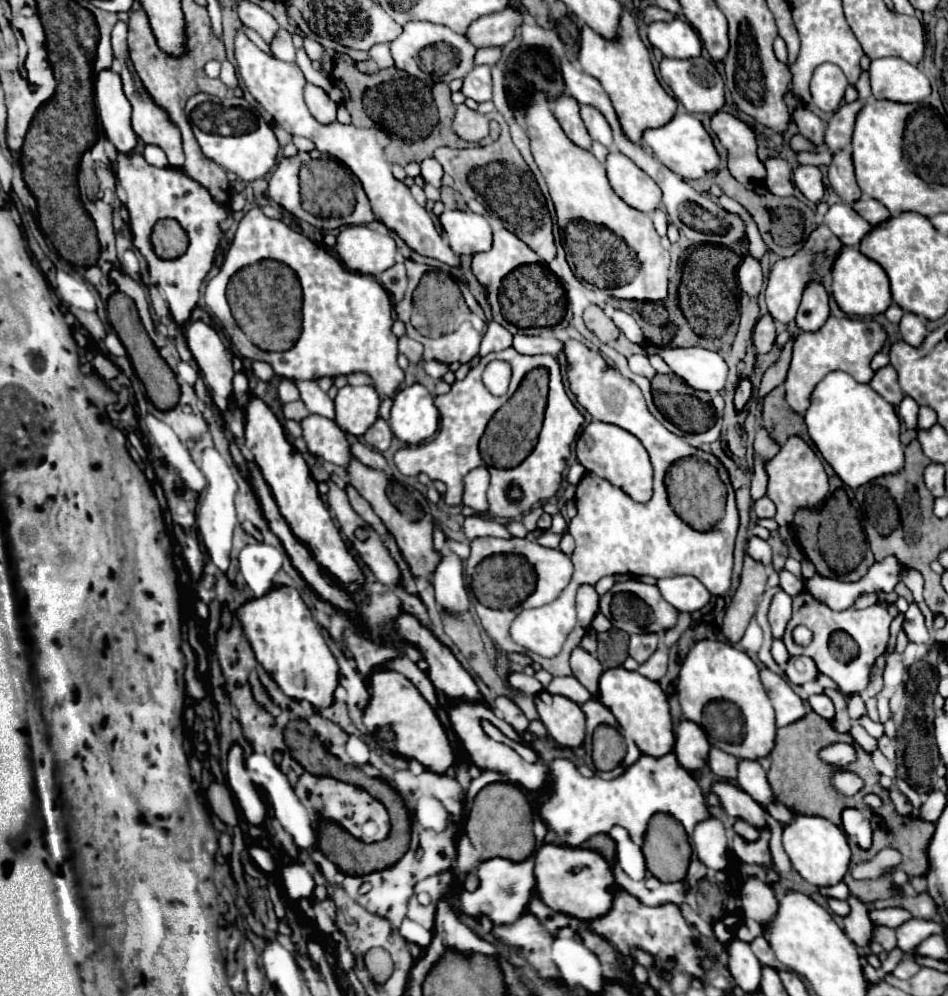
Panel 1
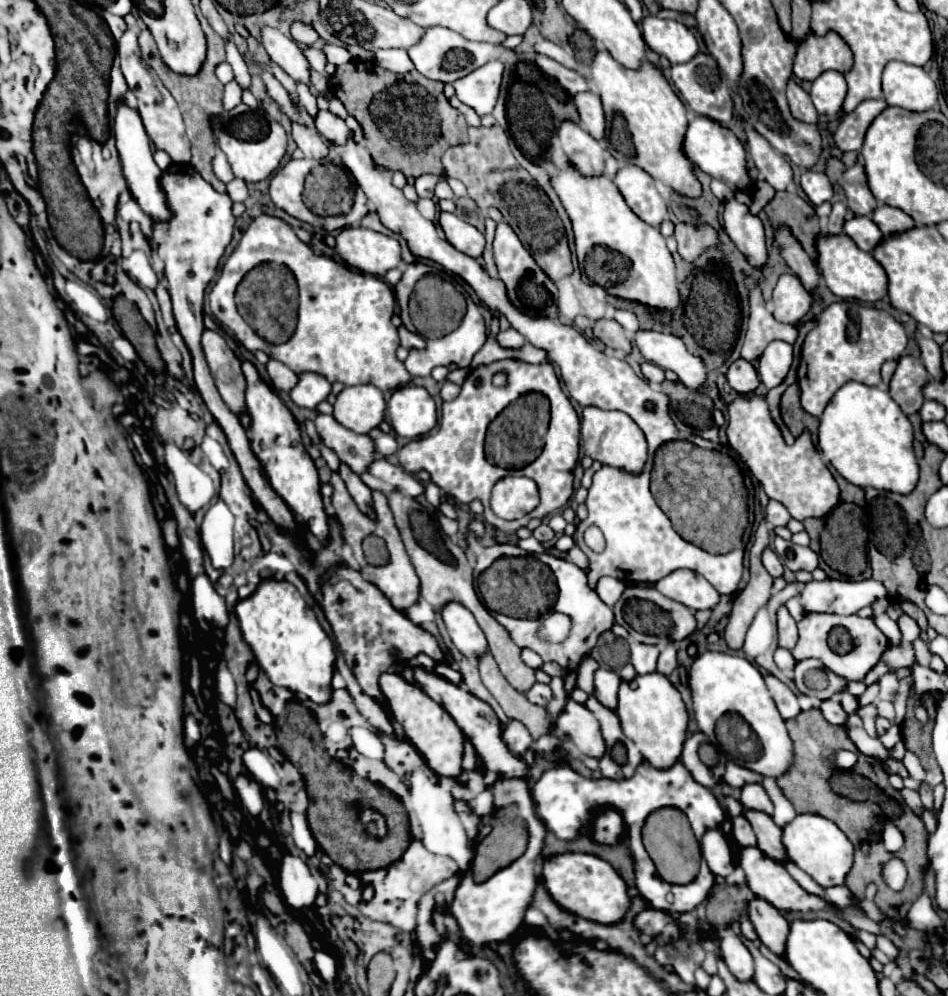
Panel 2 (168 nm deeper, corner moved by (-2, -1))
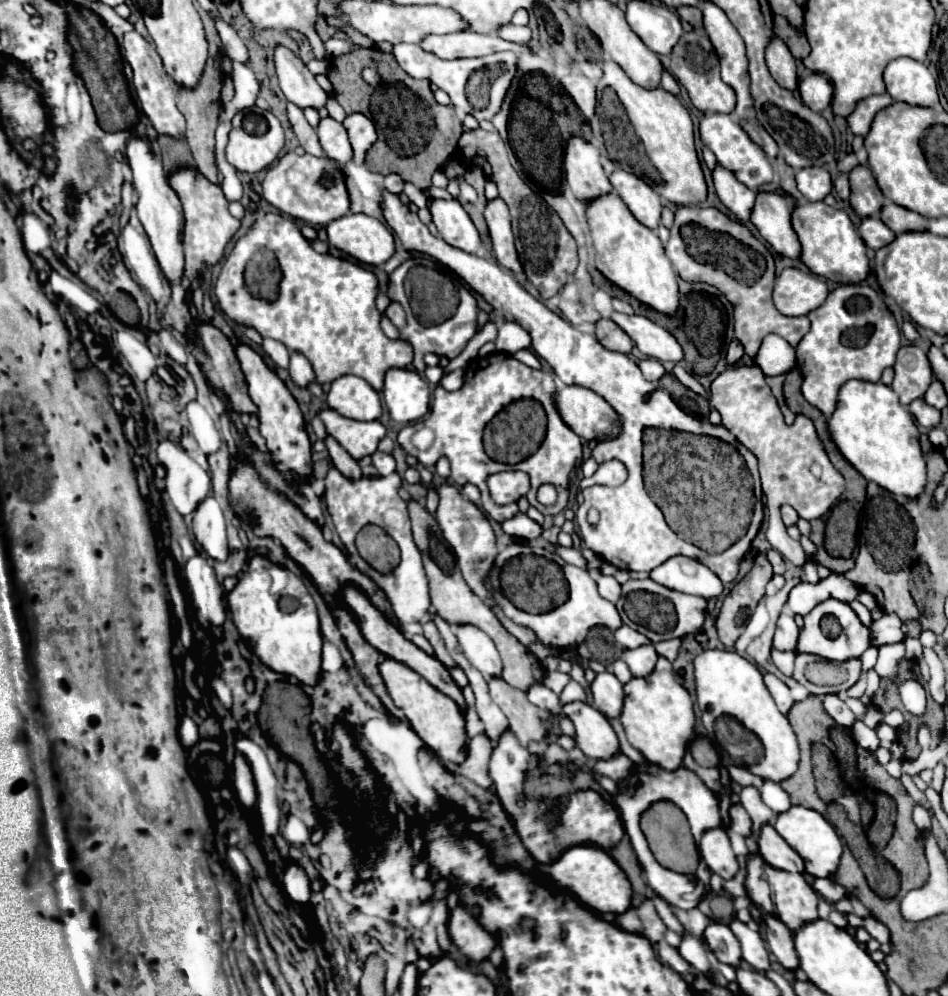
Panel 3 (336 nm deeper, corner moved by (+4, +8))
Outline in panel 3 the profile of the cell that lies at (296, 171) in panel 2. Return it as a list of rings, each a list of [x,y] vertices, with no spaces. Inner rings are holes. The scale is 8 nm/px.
[[[288,152],[266,172],[262,188],[264,188],[264,198],[268,204],[272,204],[274,208],[278,208],[280,212],[292,218],[308,222],[310,226],[326,226],[332,220],[342,218],[350,208],[344,176],[342,172],[338,172],[338,164],[334,164],[328,158],[316,158],[310,154],[298,156],[296,152]],[[324,176],[334,180],[330,188],[322,184]]]

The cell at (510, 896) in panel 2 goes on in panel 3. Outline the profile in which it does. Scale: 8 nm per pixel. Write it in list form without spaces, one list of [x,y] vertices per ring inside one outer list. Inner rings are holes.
[[[458,904],[452,910],[448,932],[450,932],[452,942],[460,948],[460,952],[468,956],[472,962],[488,960],[496,946],[494,936],[484,932],[484,928],[474,920],[470,910],[464,908],[462,904]]]

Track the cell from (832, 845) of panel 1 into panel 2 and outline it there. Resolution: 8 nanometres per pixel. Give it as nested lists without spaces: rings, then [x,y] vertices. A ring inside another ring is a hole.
[[[796,815],[796,819],[784,827],[782,843],[790,861],[794,861],[802,871],[806,871],[818,885],[844,885],[844,879],[854,861],[854,847],[836,823],[820,815]]]

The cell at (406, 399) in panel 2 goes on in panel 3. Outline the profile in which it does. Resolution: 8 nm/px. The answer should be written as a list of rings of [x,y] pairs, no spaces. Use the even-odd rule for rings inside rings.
[[[390,368],[382,392],[390,416],[400,424],[420,420],[430,408],[428,382],[412,368]]]

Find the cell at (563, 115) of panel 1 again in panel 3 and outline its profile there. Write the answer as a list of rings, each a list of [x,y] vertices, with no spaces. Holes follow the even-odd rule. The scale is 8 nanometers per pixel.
[[[570,138],[566,142],[564,172],[574,196],[582,204],[610,194],[612,186],[600,164],[600,152],[582,138]]]

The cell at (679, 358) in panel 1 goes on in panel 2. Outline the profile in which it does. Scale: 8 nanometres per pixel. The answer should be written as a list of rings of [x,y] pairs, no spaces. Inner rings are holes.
[[[638,331],[634,333],[634,343],[646,361],[662,369],[672,369],[686,387],[700,389],[706,383],[708,369],[702,357],[692,355],[680,337],[658,331]]]

